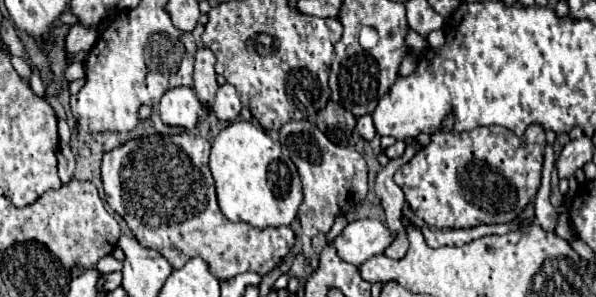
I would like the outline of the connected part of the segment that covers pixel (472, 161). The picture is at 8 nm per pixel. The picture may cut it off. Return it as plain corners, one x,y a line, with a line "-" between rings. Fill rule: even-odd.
446,116
442,126
430,136
430,144
422,146
394,176
412,212
428,226
440,230
516,220
540,188
546,146
542,124
530,124
522,136
504,126
480,126
454,134
452,126
454,118

